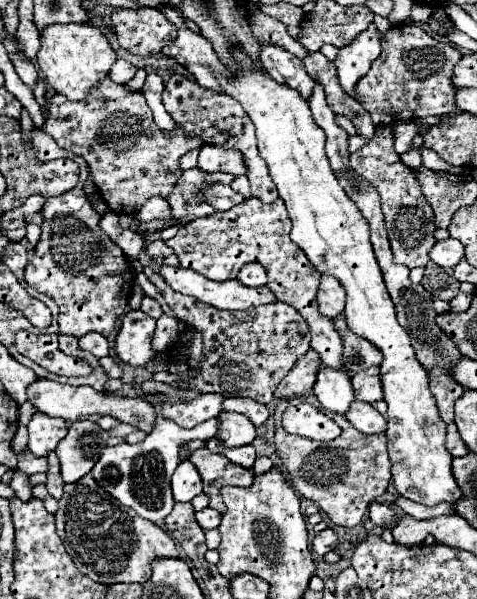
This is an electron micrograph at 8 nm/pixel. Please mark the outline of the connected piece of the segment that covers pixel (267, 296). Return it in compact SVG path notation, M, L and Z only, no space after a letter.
M161 266L159 274L173 290L199 298L201 302L221 310L247 310L253 306L275 302L275 296L273 292L269 292L267 286L247 288L239 280L213 282L193 270L171 266Z

